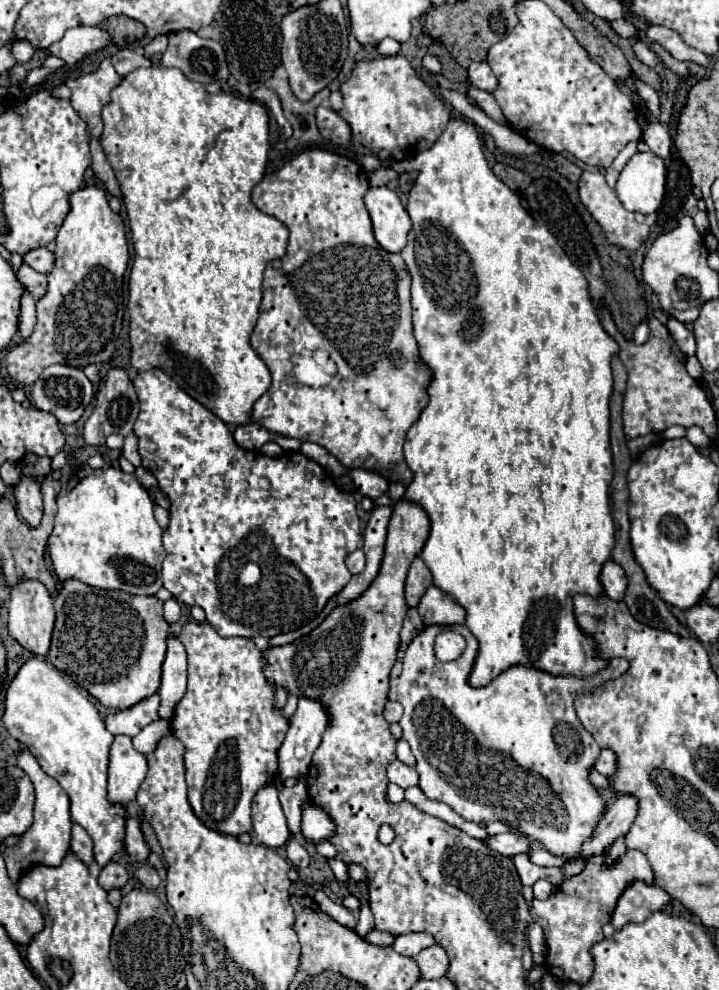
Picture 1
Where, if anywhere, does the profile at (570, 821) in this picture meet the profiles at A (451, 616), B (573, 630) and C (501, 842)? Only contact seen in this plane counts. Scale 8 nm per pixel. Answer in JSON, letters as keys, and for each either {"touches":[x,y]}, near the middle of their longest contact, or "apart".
{"A":{"touches":[444,625]},"B":{"touches":[519,665]},"C":{"touches":[521,833]}}

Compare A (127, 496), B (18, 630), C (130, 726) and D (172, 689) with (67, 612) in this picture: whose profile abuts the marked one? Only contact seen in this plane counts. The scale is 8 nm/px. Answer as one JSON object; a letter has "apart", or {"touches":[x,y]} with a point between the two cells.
{"A":{"touches":[107,588]},"B":{"touches":[53,626]},"C":{"touches":[136,703]},"D":{"touches":[162,663]}}

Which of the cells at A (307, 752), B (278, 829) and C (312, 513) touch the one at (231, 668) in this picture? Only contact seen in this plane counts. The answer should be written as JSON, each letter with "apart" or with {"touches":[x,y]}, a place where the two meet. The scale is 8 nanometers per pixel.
{"A":{"touches":[278,749]},"B":{"touches":[252,799]},"C":{"touches":[225,636]}}

